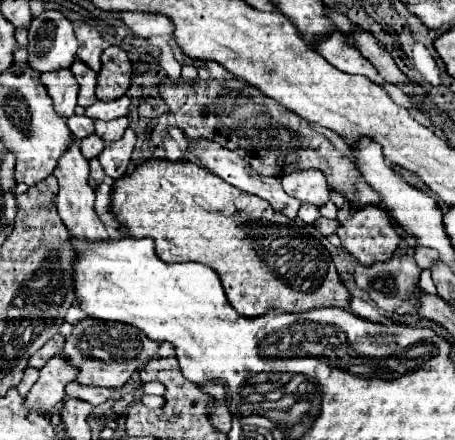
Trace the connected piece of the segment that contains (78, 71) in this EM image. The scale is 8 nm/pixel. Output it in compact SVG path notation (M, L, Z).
M75 60L73 68L71 68L77 84L79 84L79 106L87 108L91 106L97 98L95 98L95 78L97 74L93 70L89 70L87 64L81 64L81 60Z

